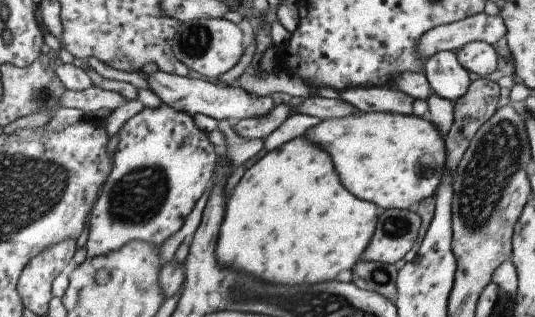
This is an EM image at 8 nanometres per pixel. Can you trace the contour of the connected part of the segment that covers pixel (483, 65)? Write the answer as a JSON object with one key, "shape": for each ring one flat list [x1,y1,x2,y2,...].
{"shape":[[484,41,466,43,454,52,458,64,474,77,485,77,496,68,496,53]]}

